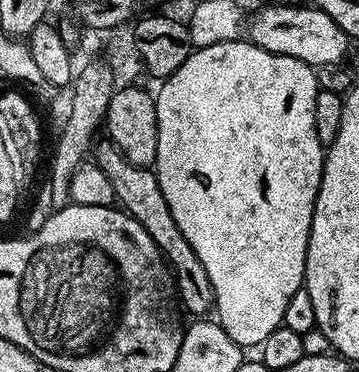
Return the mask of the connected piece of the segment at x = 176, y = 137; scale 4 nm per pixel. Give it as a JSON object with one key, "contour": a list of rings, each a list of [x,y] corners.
{"contour":[[[240,38],[225,43],[209,45],[207,48],[190,50],[187,61],[175,69],[168,79],[160,84],[161,92],[156,92],[157,100],[157,161],[155,170],[159,189],[163,197],[167,197],[167,205],[171,209],[171,217],[175,217],[175,225],[179,225],[179,233],[187,237],[187,245],[195,249],[195,257],[203,261],[203,269],[207,269],[207,277],[211,281],[215,319],[242,349],[260,348],[261,342],[275,328],[282,326],[283,309],[287,309],[287,301],[305,282],[305,258],[309,248],[309,234],[315,201],[321,184],[321,174],[325,164],[326,148],[315,133],[315,97],[319,90],[318,72],[303,61],[295,61],[295,57],[283,57],[275,53],[267,53],[267,49],[256,47],[253,43]]]}

